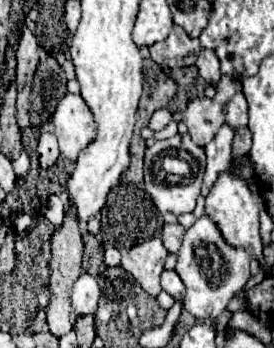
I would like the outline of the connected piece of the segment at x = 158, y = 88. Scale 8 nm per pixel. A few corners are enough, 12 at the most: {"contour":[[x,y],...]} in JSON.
{"contour":[[144,57],[144,93],[140,109],[154,113],[178,93],[178,85]]}

